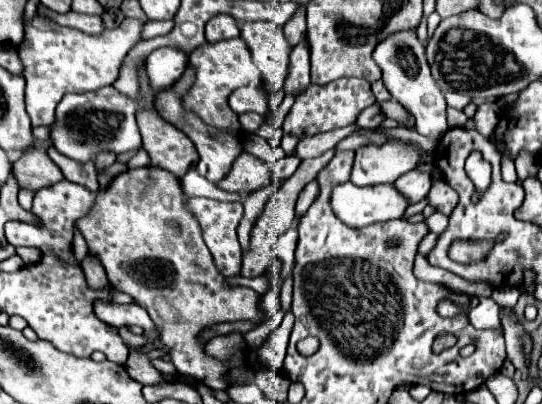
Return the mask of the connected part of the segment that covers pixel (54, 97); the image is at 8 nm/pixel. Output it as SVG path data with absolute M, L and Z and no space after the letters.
M125 18L121 26L103 32L103 36L89 36L73 28L55 26L49 20L25 24L25 36L29 40L27 48L19 48L19 56L25 66L25 106L35 126L47 126L55 118L55 106L67 92L83 92L103 88L113 84L119 74L119 64L123 56L141 42L143 22L137 18Z

